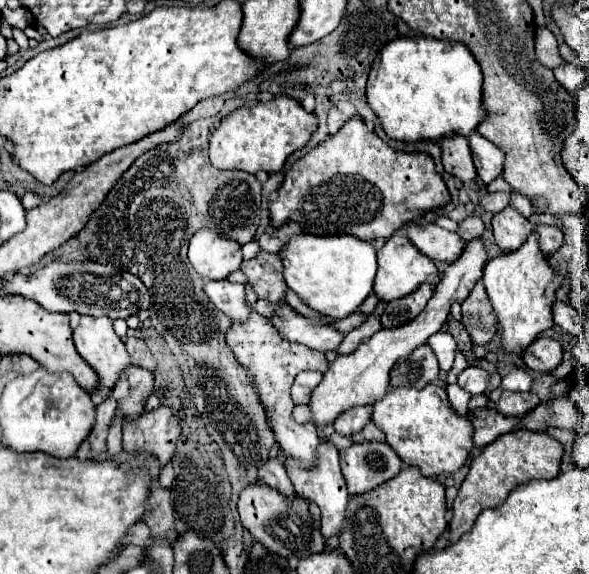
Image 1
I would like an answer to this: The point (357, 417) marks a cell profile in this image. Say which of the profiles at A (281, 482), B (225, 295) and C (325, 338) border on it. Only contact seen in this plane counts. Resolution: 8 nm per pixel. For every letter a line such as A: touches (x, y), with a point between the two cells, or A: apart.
A: apart
B: apart
C: apart

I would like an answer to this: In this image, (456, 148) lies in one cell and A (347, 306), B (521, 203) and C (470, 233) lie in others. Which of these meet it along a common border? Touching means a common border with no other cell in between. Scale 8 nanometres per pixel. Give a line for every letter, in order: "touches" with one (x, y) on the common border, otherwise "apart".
A: apart
B: apart
C: apart

